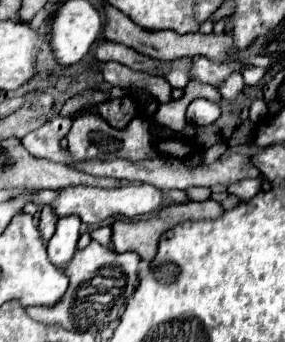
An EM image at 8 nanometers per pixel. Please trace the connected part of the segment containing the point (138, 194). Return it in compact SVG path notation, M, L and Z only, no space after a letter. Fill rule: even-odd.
M136 182L136 184L114 188L114 190L92 188L92 186L66 188L66 190L60 190L60 194L52 202L52 206L54 206L58 216L76 214L76 216L82 218L84 224L98 224L98 222L104 222L106 218L112 218L112 216L134 218L134 216L140 216L140 214L148 214L148 212L156 210L164 200L166 200L166 192L162 188L156 188L156 186L144 184L144 182Z

